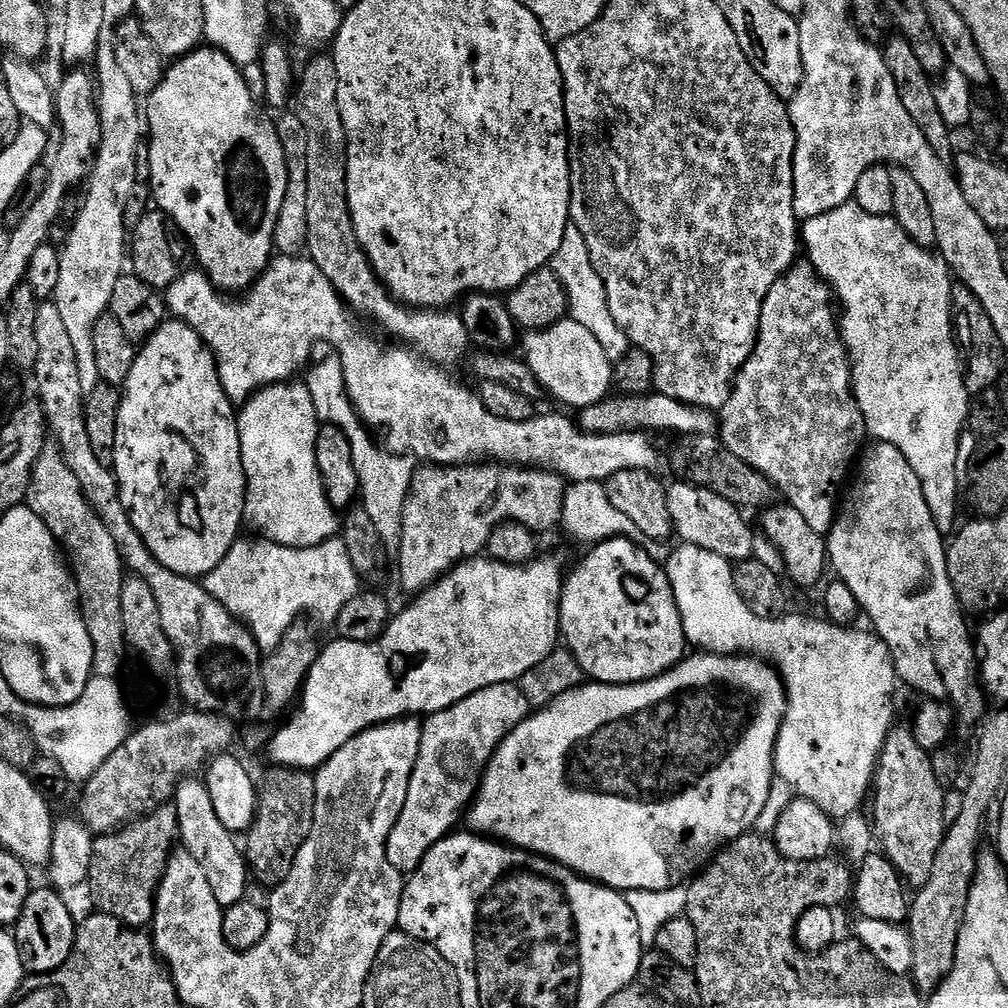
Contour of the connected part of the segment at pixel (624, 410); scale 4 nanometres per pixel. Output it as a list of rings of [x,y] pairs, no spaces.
[[[653,391],[647,396],[609,395],[608,399],[594,406],[579,409],[578,423],[583,432],[590,434],[618,434],[619,432],[676,432],[681,436],[715,436],[718,432],[718,416],[707,408],[692,408],[678,398]]]

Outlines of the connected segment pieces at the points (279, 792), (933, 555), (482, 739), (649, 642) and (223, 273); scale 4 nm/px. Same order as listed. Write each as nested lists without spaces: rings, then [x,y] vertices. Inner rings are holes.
[[[303,768],[271,769],[258,784],[256,794],[256,817],[246,833],[242,855],[250,869],[264,884],[282,884],[294,866],[298,850],[308,840],[316,809],[316,781],[311,771]]]
[[[879,442],[871,446],[872,449],[869,447],[859,457],[851,481],[852,489],[851,484],[847,489],[848,501],[845,504],[843,501],[836,521],[828,531],[827,559],[833,569],[836,567],[838,579],[854,590],[861,613],[866,620],[868,616],[875,635],[890,650],[897,677],[903,683],[905,680],[914,691],[921,692],[921,697],[947,702],[959,727],[961,724],[964,728],[975,729],[985,719],[986,696],[978,683],[978,652],[973,637],[972,640],[968,637],[965,613],[950,582],[945,533],[938,530],[934,514],[930,514],[930,506],[924,497],[922,482],[918,474],[914,474],[914,466],[906,462],[902,450]]]
[[[491,684],[446,710],[431,713],[423,721],[422,746],[414,774],[410,774],[406,806],[402,806],[402,814],[398,814],[398,822],[394,822],[386,842],[386,858],[394,870],[401,874],[415,872],[426,853],[459,825],[456,823],[476,798],[492,755],[529,715],[528,703],[519,686]]]
[[[604,540],[600,544],[587,549],[588,557],[567,573],[564,589],[560,595],[560,634],[567,651],[580,663],[585,677],[598,684],[641,684],[644,680],[653,680],[663,672],[669,672],[675,664],[680,663],[686,655],[686,641],[682,630],[682,618],[678,606],[674,602],[674,590],[668,581],[667,571],[661,565],[655,564],[648,553],[632,540]]]
[[[211,46],[201,47],[195,52],[189,52],[187,56],[179,57],[176,64],[167,69],[160,84],[156,87],[146,104],[146,132],[152,135],[152,140],[147,141],[148,165],[150,166],[150,196],[155,207],[166,213],[174,223],[180,227],[188,240],[191,251],[200,259],[199,267],[212,279],[212,283],[225,294],[240,294],[252,287],[262,273],[268,269],[274,259],[274,226],[278,226],[278,210],[282,210],[282,198],[286,198],[286,186],[288,185],[288,167],[286,166],[286,154],[282,150],[282,142],[278,142],[273,121],[263,120],[260,117],[258,102],[248,89],[248,84],[241,69],[226,58],[226,54],[217,52]]]

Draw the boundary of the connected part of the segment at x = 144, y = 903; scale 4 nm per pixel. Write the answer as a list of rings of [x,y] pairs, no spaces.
[[[172,802],[160,805],[147,816],[142,816],[114,832],[97,835],[92,841],[87,883],[87,887],[92,888],[92,896],[96,899],[97,906],[100,907],[97,909],[103,915],[113,916],[119,924],[124,924],[127,928],[147,929],[152,922],[152,913],[156,910],[156,887],[160,884],[164,865],[168,863],[168,857],[177,847],[179,840],[178,810]]]

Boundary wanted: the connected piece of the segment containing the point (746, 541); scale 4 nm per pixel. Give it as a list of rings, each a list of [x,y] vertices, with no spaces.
[[[687,482],[679,483],[667,489],[675,535],[680,535],[679,539],[685,544],[702,546],[702,550],[710,550],[730,562],[753,559],[758,536],[744,521],[745,513],[710,490]]]

